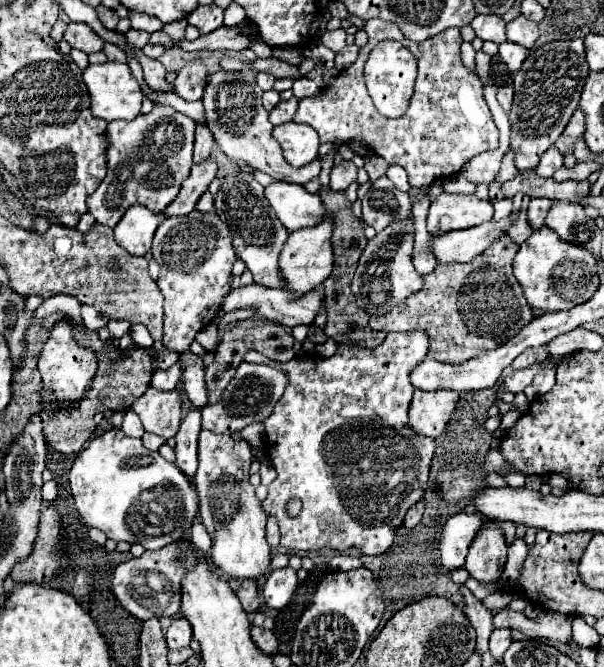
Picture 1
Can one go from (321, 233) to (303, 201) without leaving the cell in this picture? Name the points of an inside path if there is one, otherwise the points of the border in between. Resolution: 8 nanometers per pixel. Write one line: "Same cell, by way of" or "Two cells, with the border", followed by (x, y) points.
Two cells, with the border (289, 233), (295, 232), (300, 228), (315, 226), (316, 224), (319, 224), (320, 222), (322, 222), (322, 218), (324, 218), (324, 216), (328, 212)

